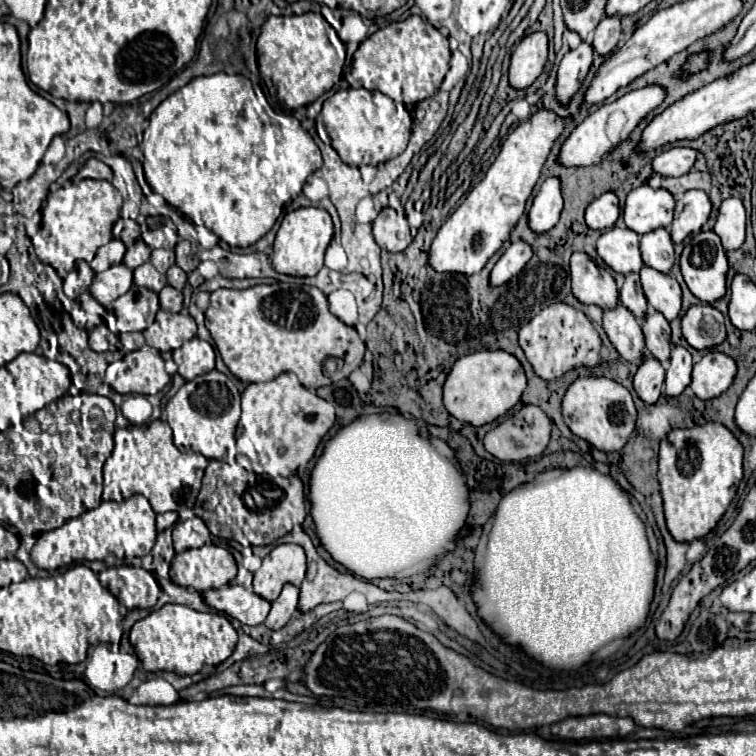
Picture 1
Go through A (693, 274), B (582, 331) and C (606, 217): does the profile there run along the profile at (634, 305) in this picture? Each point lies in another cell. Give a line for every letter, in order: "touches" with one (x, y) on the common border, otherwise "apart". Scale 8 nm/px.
A: apart
B: apart
C: apart

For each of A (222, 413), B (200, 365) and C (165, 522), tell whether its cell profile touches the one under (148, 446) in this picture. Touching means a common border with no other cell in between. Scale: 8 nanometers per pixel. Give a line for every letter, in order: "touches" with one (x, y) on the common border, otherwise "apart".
A: touches (177, 447)
B: apart
C: touches (168, 511)

